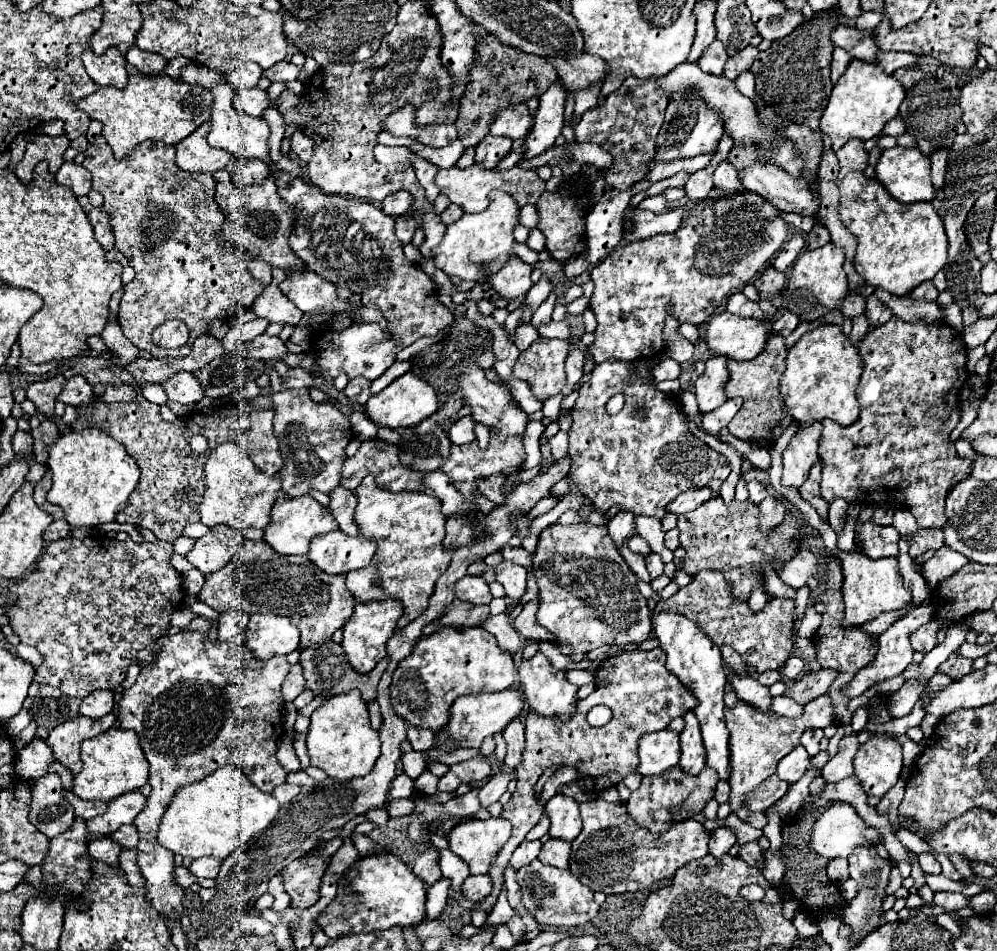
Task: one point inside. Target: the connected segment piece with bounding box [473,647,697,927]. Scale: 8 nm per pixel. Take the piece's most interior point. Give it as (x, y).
(643, 695)

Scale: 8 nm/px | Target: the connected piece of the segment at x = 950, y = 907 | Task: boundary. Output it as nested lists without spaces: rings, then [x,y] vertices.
[[[935,893],[933,903],[945,911],[959,911],[963,907],[969,907],[969,897],[963,893]]]

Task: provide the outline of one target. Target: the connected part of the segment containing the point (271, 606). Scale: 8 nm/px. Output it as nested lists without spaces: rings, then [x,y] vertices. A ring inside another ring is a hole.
[[[245,541],[229,565],[205,579],[197,599],[217,613],[241,609],[245,613],[285,615],[301,631],[299,649],[329,641],[347,623],[355,607],[355,597],[345,587],[345,575],[327,575],[307,555],[279,555],[265,541]]]

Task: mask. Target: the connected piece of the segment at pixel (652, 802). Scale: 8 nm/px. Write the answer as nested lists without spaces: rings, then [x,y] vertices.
[[[675,765],[673,769],[667,769],[665,773],[661,773],[661,777],[643,777],[641,787],[631,793],[627,801],[627,809],[639,825],[645,825],[653,833],[663,833],[667,825],[673,823],[673,819],[667,813],[669,807],[679,807],[683,813],[701,811],[705,803],[713,797],[717,781],[719,781],[719,775],[711,767],[705,767],[699,775],[689,775],[679,765]]]

